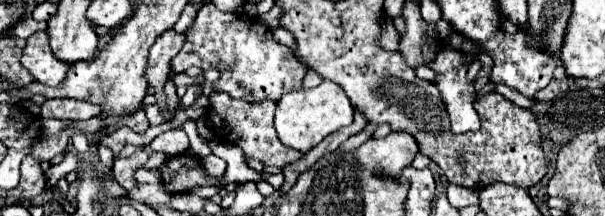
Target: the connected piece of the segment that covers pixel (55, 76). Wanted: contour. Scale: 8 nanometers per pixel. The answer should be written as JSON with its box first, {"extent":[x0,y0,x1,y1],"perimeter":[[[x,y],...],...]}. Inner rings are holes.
{"extent":[22,32,70,86],"perimeter":[[[36,32],[26,40],[26,48],[22,54],[22,66],[30,70],[34,80],[46,86],[58,86],[70,68],[70,64],[54,58],[46,32]]]}

